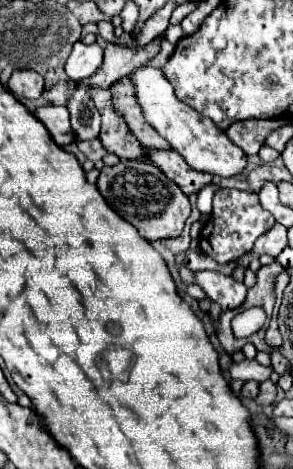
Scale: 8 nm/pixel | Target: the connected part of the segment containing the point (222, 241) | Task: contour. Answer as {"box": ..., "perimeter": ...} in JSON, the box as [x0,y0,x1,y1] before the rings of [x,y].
{"box":[201,189,275,263],"perimeter":[[[225,189],[213,195],[213,213],[201,231],[201,251],[213,257],[217,263],[231,263],[253,249],[257,237],[267,233],[275,225],[275,217],[259,203],[257,193],[239,189]]]}

